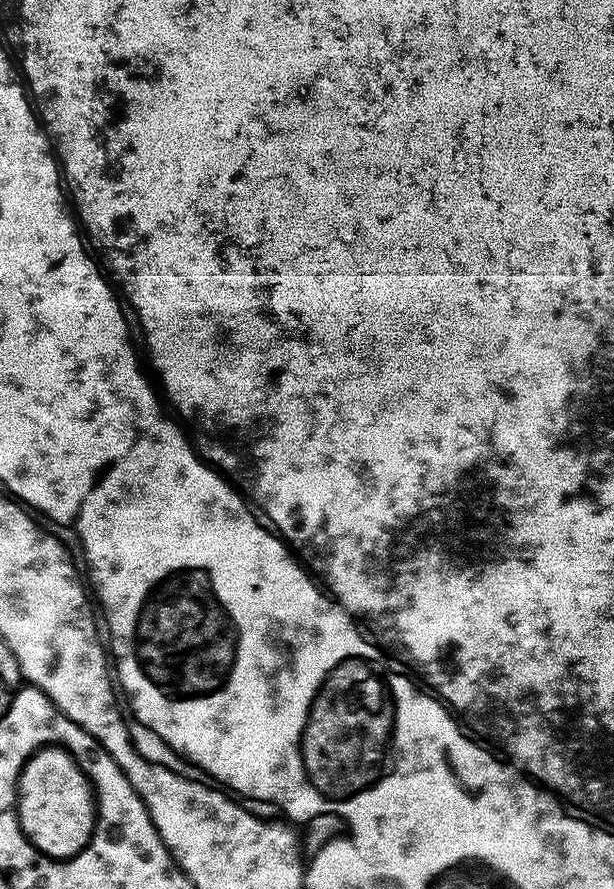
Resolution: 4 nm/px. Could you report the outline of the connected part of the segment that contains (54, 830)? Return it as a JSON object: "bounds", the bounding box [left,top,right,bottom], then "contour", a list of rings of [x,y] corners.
{"bounds":[10,738,102,868],"contour":[[[92,738],[85,739],[83,748],[74,748],[70,754],[58,744],[54,752],[42,752],[38,760],[34,760],[26,770],[22,782],[22,798],[16,798],[16,808],[10,808],[10,813],[16,830],[20,833],[20,839],[28,844],[40,864],[56,865],[58,868],[70,866],[82,854],[92,852],[90,848],[100,836],[102,820],[94,820],[102,806],[100,780],[97,779],[92,760],[84,757],[87,752],[95,753],[97,748],[97,741]]]}

